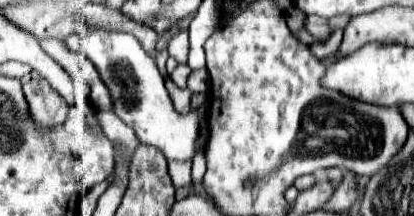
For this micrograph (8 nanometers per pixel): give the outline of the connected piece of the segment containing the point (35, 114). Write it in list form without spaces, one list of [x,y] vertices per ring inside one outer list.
[[[34,77],[28,83],[22,85],[32,121],[42,127],[56,127],[62,125],[68,113],[68,105],[58,97],[58,93],[50,87],[48,81],[44,81],[42,77]]]

